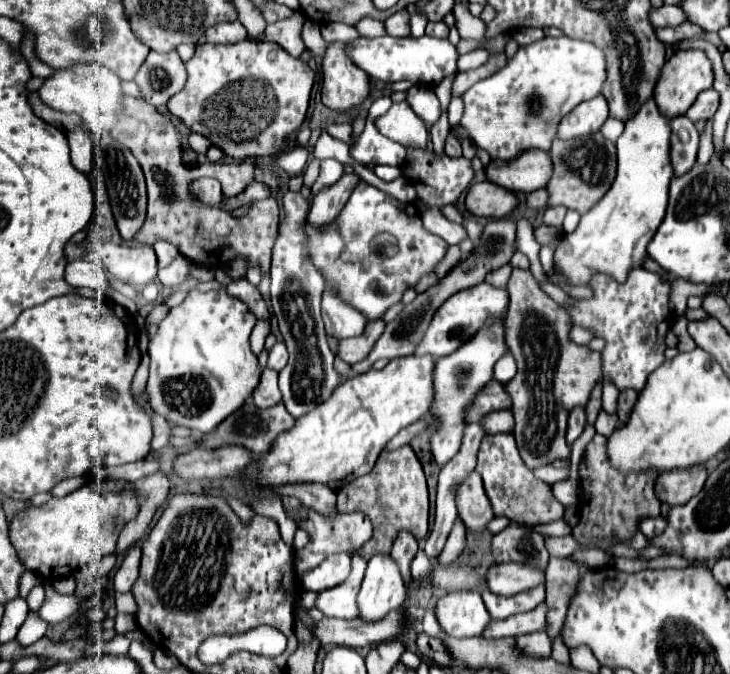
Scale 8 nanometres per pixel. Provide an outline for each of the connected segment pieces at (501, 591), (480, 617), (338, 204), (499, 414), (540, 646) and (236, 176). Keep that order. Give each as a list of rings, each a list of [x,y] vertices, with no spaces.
[[[499,563],[487,573],[489,591],[495,595],[515,595],[545,585],[545,571],[527,563]]]
[[[479,591],[447,593],[437,601],[439,625],[459,639],[481,635],[493,621]]]
[[[343,175],[339,179],[339,183],[317,193],[313,197],[313,205],[309,211],[309,223],[313,227],[319,227],[319,229],[335,223],[357,183],[359,183],[357,175]]]
[[[505,409],[505,411],[491,411],[487,415],[481,417],[479,425],[483,427],[485,433],[501,433],[501,431],[511,431],[511,411]]]
[[[535,631],[523,637],[515,637],[517,647],[523,649],[527,655],[535,655],[535,657],[549,657],[551,655],[551,645],[549,643],[541,643],[541,639],[549,639],[549,635],[545,631]]]
[[[229,163],[219,165],[213,173],[213,177],[221,183],[223,195],[237,195],[241,193],[249,183],[255,181],[255,167],[251,163]]]

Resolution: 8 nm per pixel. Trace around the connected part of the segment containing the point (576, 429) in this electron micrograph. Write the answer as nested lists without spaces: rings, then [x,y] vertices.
[[[575,407],[573,413],[571,413],[571,419],[569,419],[569,429],[567,429],[567,439],[569,443],[575,441],[575,437],[579,437],[583,433],[583,427],[585,427],[586,414],[584,407]]]

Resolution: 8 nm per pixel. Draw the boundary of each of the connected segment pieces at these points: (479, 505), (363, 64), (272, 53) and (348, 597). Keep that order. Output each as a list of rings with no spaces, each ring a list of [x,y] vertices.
[[[475,471],[459,487],[457,511],[471,535],[483,533],[487,523],[495,517],[489,497],[483,493],[483,483]]]
[[[423,35],[419,39],[415,37],[377,37],[377,39],[365,39],[359,37],[357,41],[349,43],[349,53],[353,55],[353,63],[357,63],[369,77],[395,83],[395,81],[411,81],[411,83],[425,83],[425,85],[439,85],[445,77],[451,77],[459,71],[457,59],[459,53],[455,45],[449,43],[449,39],[437,39]]]
[[[251,37],[233,45],[205,43],[195,49],[195,55],[185,63],[185,69],[187,83],[177,95],[169,99],[169,113],[179,117],[195,133],[211,139],[227,139],[213,143],[237,161],[279,153],[287,145],[285,135],[295,133],[305,121],[315,73],[301,59],[291,57],[275,43],[263,43]]]
[[[359,553],[353,555],[353,571],[341,583],[339,587],[333,587],[329,591],[321,591],[317,597],[317,609],[325,613],[325,617],[337,617],[337,619],[355,619],[359,615],[357,609],[357,593],[367,568],[365,557]]]

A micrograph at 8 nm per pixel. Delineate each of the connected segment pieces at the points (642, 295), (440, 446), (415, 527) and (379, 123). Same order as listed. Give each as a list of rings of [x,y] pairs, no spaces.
[[[635,267],[629,271],[625,283],[617,283],[605,273],[595,273],[587,287],[593,291],[591,299],[575,299],[575,303],[565,303],[563,309],[569,313],[573,325],[605,341],[601,351],[603,379],[613,383],[619,391],[641,391],[647,377],[665,363],[665,335],[671,329],[671,277],[665,279],[659,273]]]
[[[491,323],[491,327],[487,327],[487,331],[479,331],[479,335],[475,335],[475,339],[471,339],[471,343],[467,343],[467,347],[461,347],[459,351],[455,351],[455,355],[447,355],[447,357],[435,361],[437,395],[435,395],[431,413],[441,419],[443,427],[439,427],[439,431],[431,437],[431,451],[433,451],[435,463],[439,467],[443,467],[447,461],[451,461],[453,455],[461,447],[461,433],[465,427],[461,423],[463,405],[471,401],[471,395],[475,395],[475,391],[479,391],[479,387],[487,385],[493,379],[493,365],[507,351],[503,337],[505,337],[503,323]]]
[[[343,487],[337,493],[337,509],[341,513],[361,511],[373,523],[373,537],[361,547],[369,559],[375,551],[391,551],[391,543],[399,529],[409,529],[417,539],[427,535],[429,529],[429,497],[427,487]]]
[[[407,101],[393,103],[391,109],[375,119],[375,127],[381,135],[401,143],[403,147],[427,149],[429,133],[425,123],[411,111]]]

